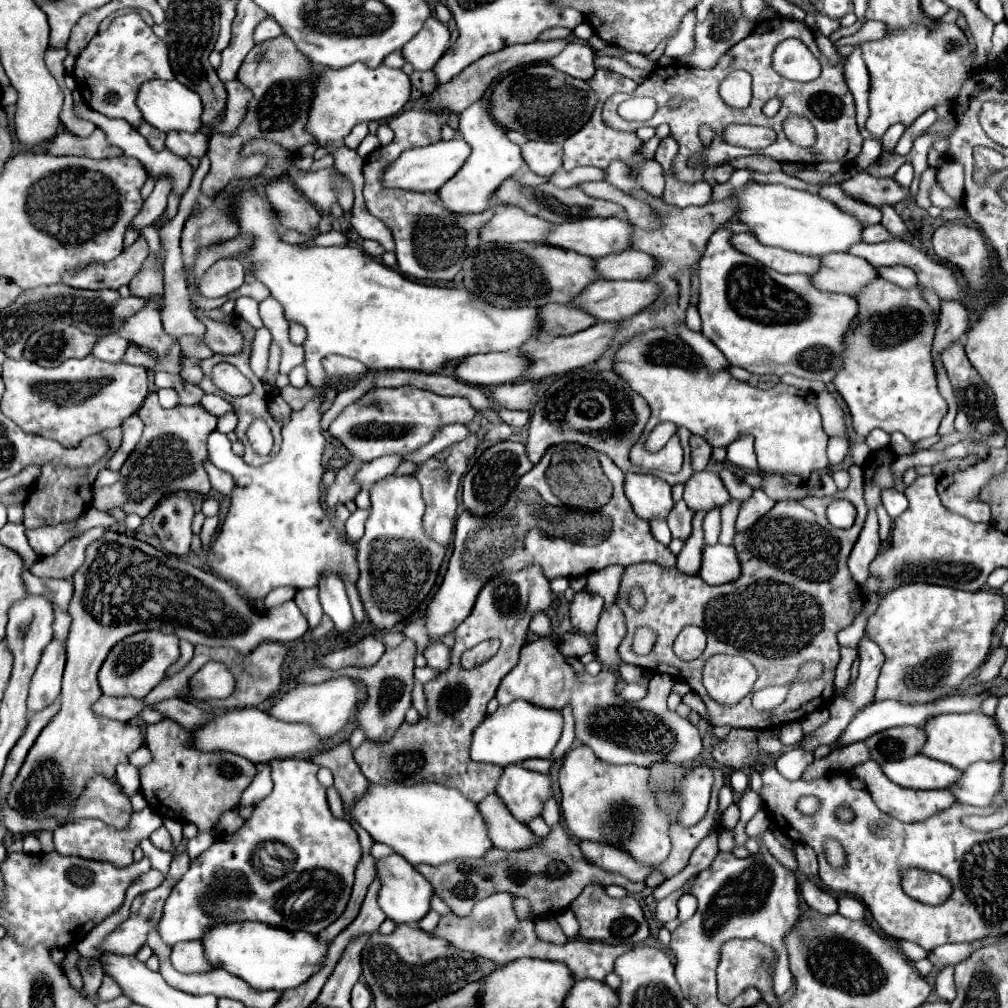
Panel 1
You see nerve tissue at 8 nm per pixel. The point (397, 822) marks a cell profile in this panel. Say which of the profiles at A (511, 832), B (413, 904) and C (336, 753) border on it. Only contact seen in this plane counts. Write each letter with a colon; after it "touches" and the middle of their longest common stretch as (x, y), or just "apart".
A: touches (484, 824)
B: touches (405, 859)
C: touches (359, 797)

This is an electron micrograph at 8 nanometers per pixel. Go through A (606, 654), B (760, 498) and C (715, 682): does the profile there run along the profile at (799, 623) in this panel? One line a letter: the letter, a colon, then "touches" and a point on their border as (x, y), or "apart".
A: touches (626, 628)
B: touches (758, 518)
C: touches (705, 687)

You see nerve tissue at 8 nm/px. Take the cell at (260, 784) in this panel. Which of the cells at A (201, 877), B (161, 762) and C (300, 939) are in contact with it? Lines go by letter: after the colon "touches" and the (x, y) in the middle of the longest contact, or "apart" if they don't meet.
A: touches (272, 785)
B: touches (246, 788)
C: apart

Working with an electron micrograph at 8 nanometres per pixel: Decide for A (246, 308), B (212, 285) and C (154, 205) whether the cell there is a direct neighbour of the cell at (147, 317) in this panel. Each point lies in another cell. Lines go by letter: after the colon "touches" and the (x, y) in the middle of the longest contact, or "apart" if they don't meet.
A: apart
B: apart
C: apart

